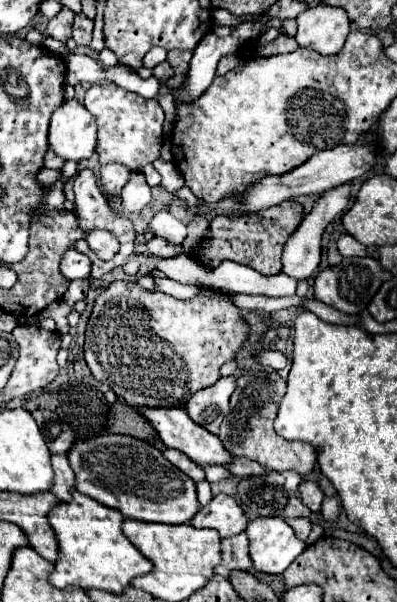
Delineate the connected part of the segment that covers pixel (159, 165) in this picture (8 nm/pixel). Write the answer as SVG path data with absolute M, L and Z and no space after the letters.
M157 159L157 161L153 161L153 167L159 171L159 175L161 175L161 185L163 185L165 191L173 193L173 191L177 191L177 189L183 185L183 177L181 177L181 173L175 169L175 163Z

